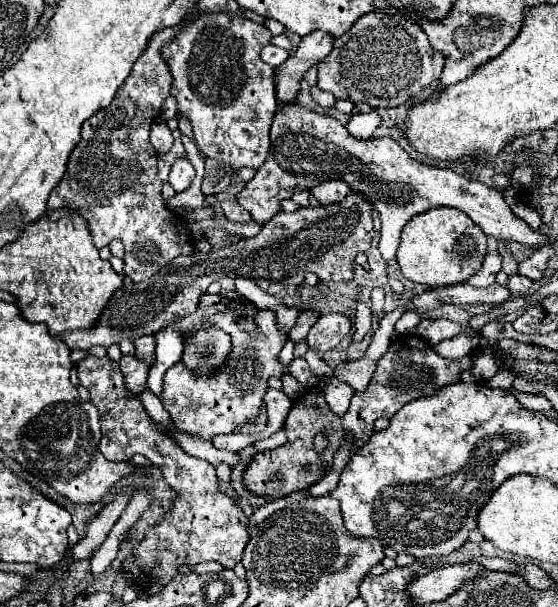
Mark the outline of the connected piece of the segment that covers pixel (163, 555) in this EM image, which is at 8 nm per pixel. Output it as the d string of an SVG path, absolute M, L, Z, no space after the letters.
M90 355L78 363L78 377L90 391L90 401L100 415L100 453L116 461L128 461L132 455L140 453L162 471L168 487L176 491L172 509L146 531L140 543L136 543L132 559L122 563L126 585L144 589L152 585L166 587L180 565L198 565L206 561L218 561L226 569L234 569L250 539L248 517L226 493L220 491L214 467L208 461L186 455L170 437L156 431L156 423L150 419L138 397L132 397L124 387L118 363L112 363L108 357L98 359Z

